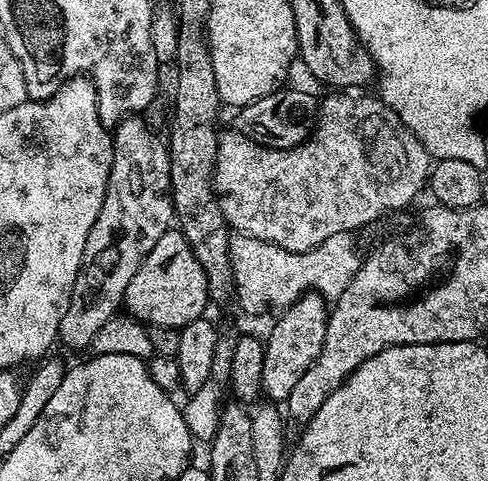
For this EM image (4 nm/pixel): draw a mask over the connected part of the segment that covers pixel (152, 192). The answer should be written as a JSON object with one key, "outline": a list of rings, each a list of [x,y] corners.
{"outline":[[[142,116],[123,118],[112,130],[114,155],[104,204],[100,216],[96,216],[96,224],[92,224],[92,232],[88,232],[88,244],[84,244],[82,257],[86,264],[102,262],[106,275],[91,298],[75,297],[68,312],[64,312],[64,320],[60,320],[58,342],[70,350],[86,350],[100,328],[123,309],[132,276],[136,276],[140,264],[144,264],[144,256],[152,252],[156,240],[160,240],[175,221],[174,193],[170,191],[170,152],[167,143],[163,139],[161,142],[146,127],[144,119]]]}

